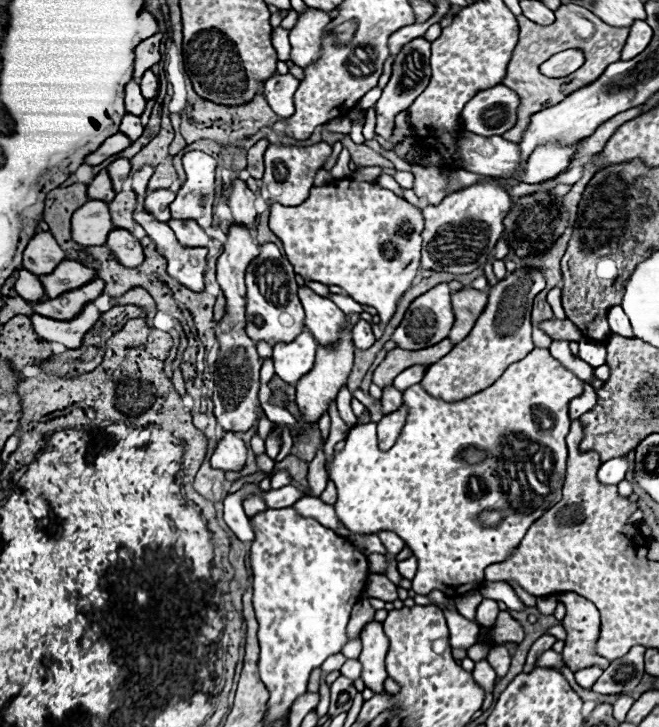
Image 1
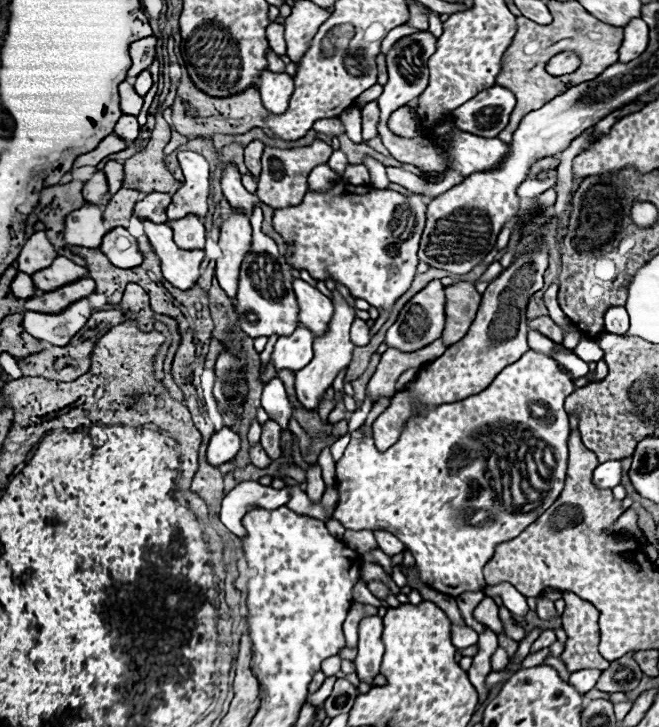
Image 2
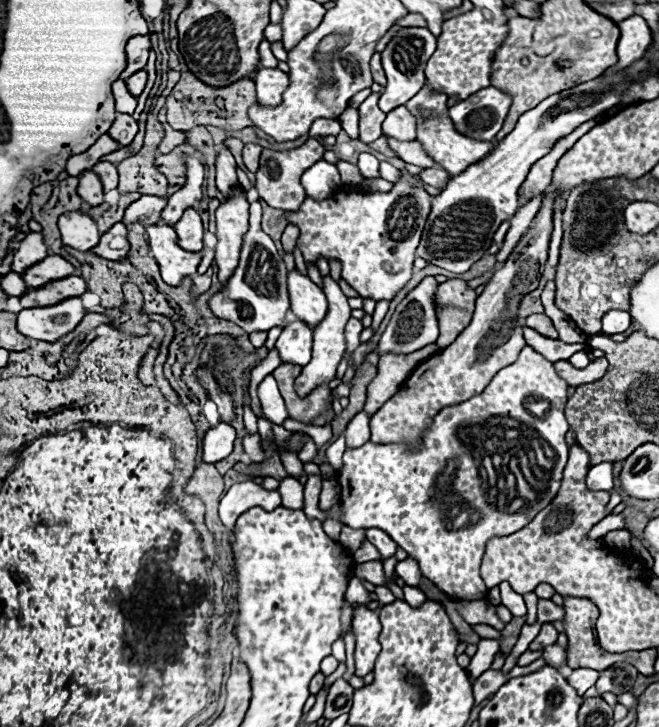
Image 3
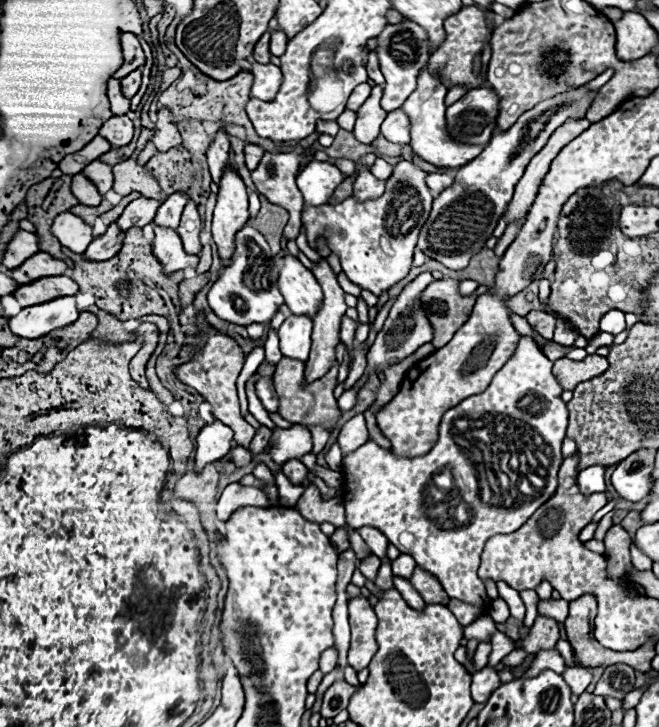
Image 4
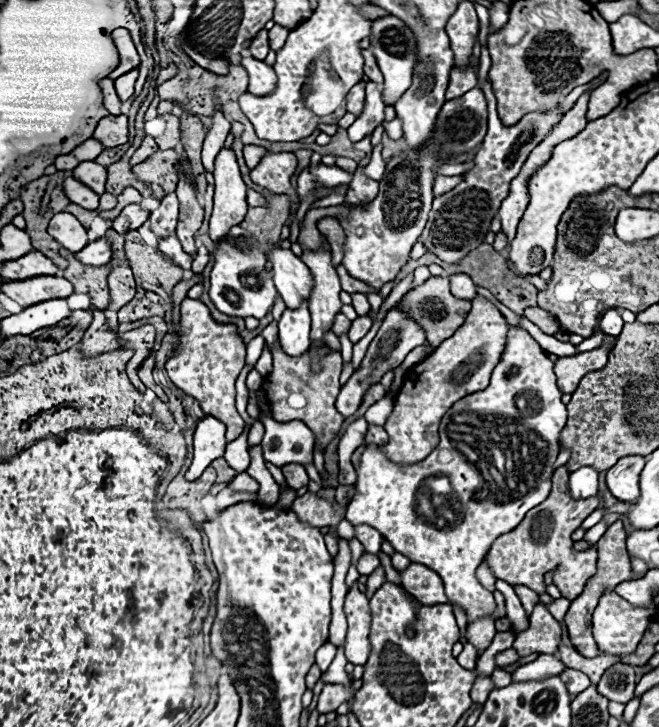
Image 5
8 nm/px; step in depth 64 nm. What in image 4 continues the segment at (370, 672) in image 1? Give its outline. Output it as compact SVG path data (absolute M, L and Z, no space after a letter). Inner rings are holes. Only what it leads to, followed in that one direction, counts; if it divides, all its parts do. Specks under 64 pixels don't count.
M352 598L348 602L350 610L350 626L352 626L352 640L348 650L348 664L358 672L368 668L378 644L374 640L376 632L376 614L366 598Z

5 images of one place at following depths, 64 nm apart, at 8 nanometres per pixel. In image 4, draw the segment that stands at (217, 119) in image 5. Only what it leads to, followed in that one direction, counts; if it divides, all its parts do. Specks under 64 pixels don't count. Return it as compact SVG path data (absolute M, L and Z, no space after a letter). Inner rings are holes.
M218 132L216 134L216 140L210 144L210 148L206 152L206 158L208 158L212 180L216 184L220 184L222 172L226 170L226 166L230 162L230 142L228 142L228 134L226 132Z

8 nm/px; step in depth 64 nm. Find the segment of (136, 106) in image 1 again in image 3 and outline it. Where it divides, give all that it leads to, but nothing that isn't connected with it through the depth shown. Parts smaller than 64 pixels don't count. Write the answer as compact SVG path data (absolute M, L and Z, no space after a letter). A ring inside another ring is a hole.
M124 80L114 82L112 92L114 92L114 98L116 98L116 110L118 110L118 112L134 112L134 110L136 110L138 100L128 92Z

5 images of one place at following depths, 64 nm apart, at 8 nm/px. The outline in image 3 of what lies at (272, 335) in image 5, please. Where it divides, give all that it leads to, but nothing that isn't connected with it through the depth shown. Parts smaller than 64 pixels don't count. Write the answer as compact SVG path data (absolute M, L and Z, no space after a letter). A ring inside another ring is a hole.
M274 347L268 351L267 356L261 361L261 363L252 370L251 381L248 386L248 394L252 399L251 408L253 412L258 416L262 417L261 405L257 396L257 387L259 383L268 375L273 372L281 364L281 360L278 351Z

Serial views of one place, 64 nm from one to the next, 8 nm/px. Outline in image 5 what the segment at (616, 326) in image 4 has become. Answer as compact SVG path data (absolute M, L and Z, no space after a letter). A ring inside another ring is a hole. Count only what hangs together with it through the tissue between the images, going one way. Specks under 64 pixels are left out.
M608 310L600 318L600 330L606 332L606 334L610 334L610 336L618 336L618 332L622 330L622 324L624 324L624 320L622 320L622 316L620 316L618 310Z

